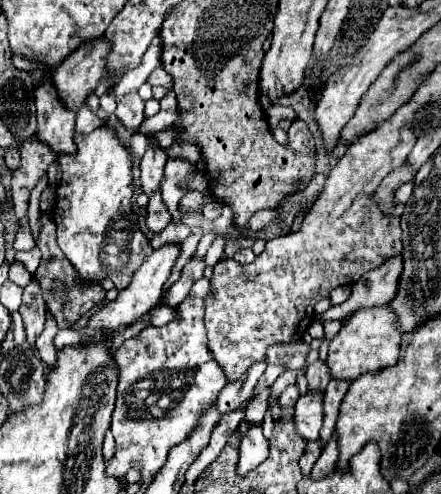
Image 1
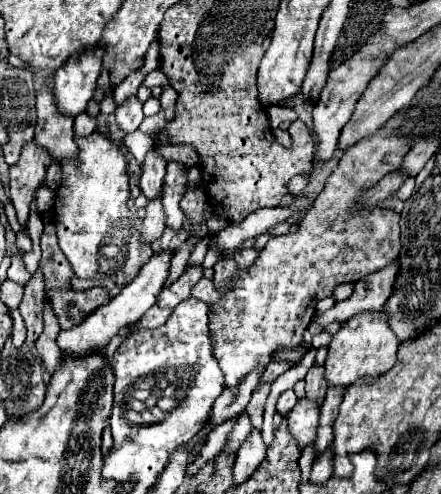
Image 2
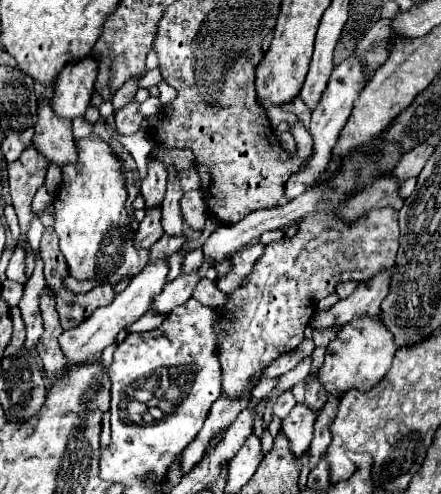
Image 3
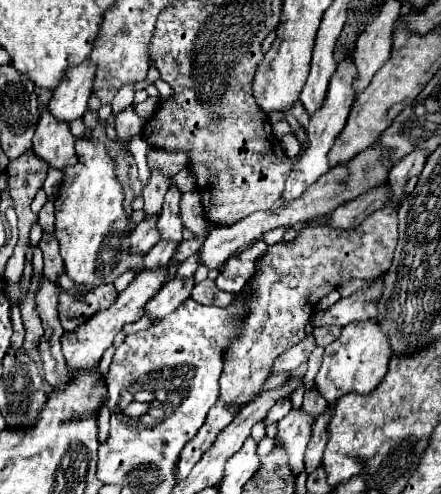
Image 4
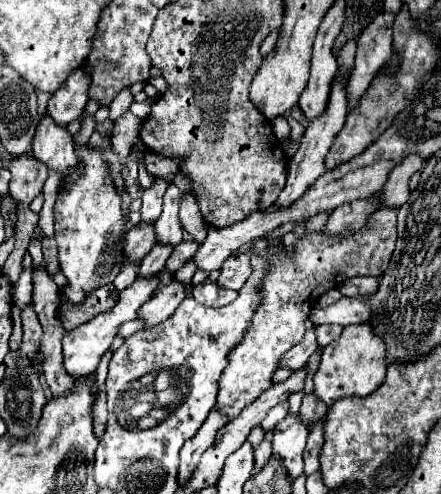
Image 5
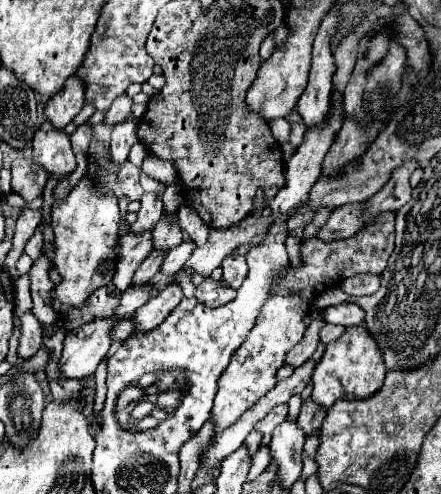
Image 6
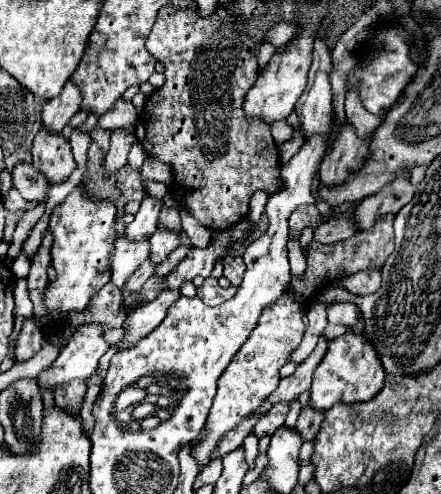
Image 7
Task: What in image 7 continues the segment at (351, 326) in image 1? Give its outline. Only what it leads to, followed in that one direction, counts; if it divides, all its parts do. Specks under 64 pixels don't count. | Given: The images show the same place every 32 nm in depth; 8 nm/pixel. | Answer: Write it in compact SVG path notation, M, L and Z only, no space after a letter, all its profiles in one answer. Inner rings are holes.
M346 332L340 338L328 342L326 356L318 364L312 380L310 406L316 410L328 410L336 402L366 402L374 398L384 386L384 366L374 350L374 346L366 340L362 332Z

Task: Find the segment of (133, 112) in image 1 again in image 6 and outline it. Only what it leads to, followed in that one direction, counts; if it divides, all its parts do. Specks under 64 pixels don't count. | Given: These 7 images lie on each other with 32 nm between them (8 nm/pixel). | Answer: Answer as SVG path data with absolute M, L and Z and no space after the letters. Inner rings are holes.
M128 118L122 124L116 124L112 130L112 140L110 140L110 152L112 152L112 160L116 164L126 162L130 148L138 142L136 136L136 126L138 122L134 118Z

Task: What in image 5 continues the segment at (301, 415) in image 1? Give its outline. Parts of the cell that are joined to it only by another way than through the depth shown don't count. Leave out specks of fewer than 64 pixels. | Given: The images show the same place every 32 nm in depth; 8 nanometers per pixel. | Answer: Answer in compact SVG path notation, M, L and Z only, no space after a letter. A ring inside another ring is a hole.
M288 414L282 422L274 428L274 452L278 452L284 458L284 466L288 470L290 478L296 478L304 472L302 454L308 440L308 424L300 418L300 414Z

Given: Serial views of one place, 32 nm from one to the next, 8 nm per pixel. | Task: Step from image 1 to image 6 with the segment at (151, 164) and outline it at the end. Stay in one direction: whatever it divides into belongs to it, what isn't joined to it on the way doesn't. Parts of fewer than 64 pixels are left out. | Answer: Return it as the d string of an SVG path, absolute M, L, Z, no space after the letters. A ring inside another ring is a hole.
M160 184L160 190L156 192L146 192L142 196L142 208L138 212L138 220L130 226L130 232L144 232L144 230L152 230L156 226L156 220L160 220L162 216L162 192L164 192L166 184Z

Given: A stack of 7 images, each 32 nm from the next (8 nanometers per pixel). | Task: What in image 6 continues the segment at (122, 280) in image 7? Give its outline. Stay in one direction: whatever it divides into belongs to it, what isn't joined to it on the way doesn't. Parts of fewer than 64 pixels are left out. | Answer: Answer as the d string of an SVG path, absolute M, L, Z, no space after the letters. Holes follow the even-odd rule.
M152 232L140 234L124 234L120 238L118 262L116 262L116 276L112 284L122 292L132 284L132 276L142 260L152 252Z

